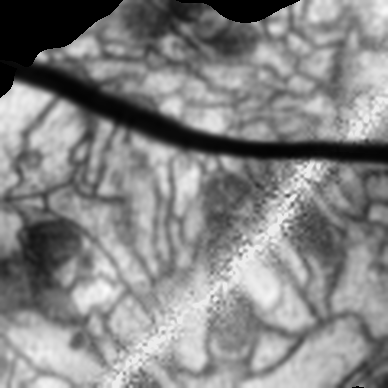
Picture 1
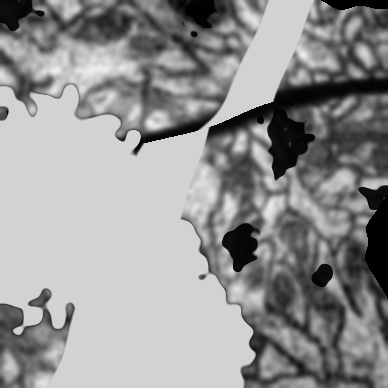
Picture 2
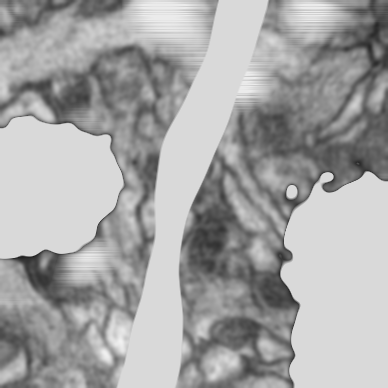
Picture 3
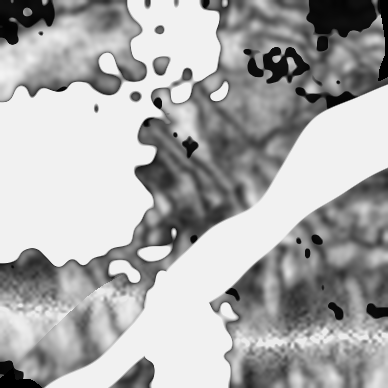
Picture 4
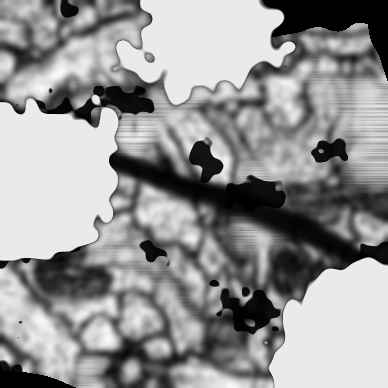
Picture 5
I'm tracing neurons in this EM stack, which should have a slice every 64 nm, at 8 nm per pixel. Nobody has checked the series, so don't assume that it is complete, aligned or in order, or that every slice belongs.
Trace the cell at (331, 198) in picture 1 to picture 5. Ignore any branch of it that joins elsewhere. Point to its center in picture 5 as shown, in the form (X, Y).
(374, 231)

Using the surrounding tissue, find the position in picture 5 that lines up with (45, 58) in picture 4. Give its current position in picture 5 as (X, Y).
(58, 90)

